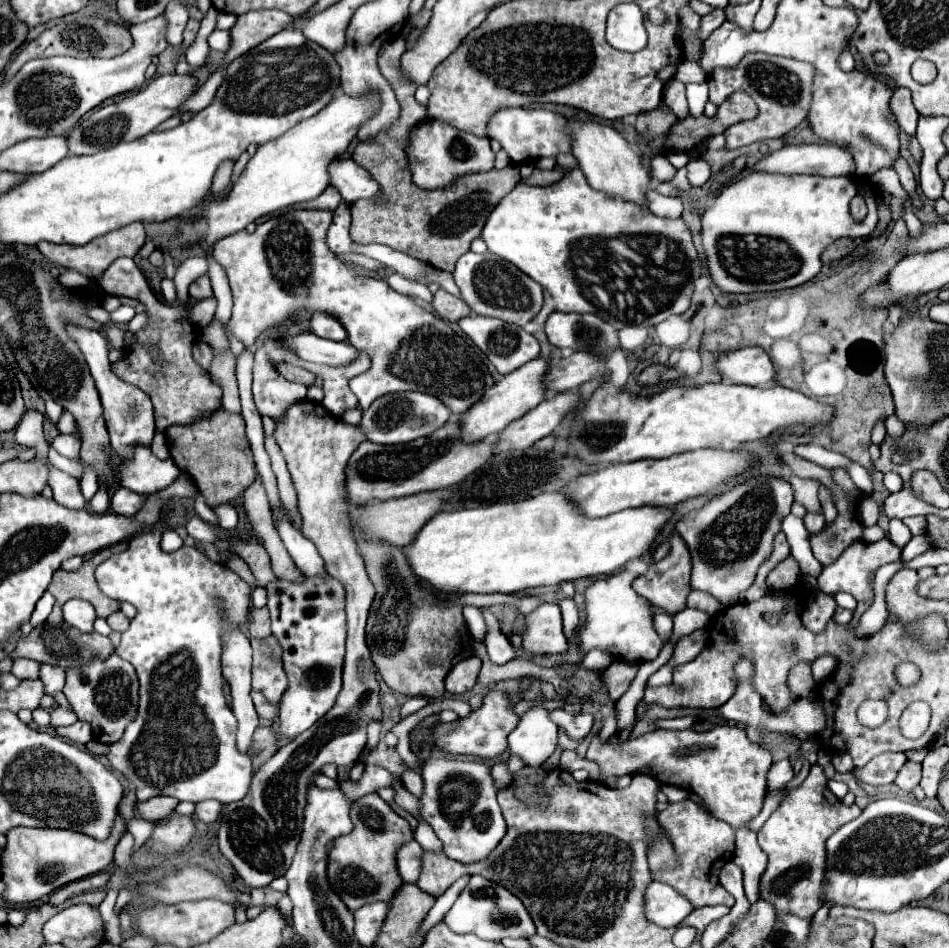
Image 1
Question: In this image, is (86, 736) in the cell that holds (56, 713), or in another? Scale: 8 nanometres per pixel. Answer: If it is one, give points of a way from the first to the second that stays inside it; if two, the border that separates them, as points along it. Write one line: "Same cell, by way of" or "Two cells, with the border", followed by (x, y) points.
Two cells, with the border (53, 731), (55, 729), (58, 729), (59, 727), (64, 727), (73, 724), (73, 721), (75, 721), (76, 719)

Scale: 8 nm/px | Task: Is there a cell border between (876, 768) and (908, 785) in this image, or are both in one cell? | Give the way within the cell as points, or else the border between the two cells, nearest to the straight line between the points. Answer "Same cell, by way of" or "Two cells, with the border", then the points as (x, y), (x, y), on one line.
Two cells, with the border (894, 783), (894, 780), (898, 777), (898, 772), (902, 769), (902, 766), (904, 766), (904, 764), (906, 764), (907, 761), (909, 761)

